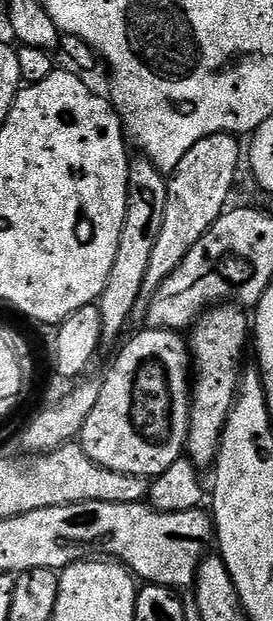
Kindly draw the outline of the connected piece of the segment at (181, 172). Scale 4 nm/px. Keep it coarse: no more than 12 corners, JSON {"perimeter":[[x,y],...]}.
{"perimeter":[[232,134],[188,148],[169,175],[149,300],[212,228],[244,162]]}

